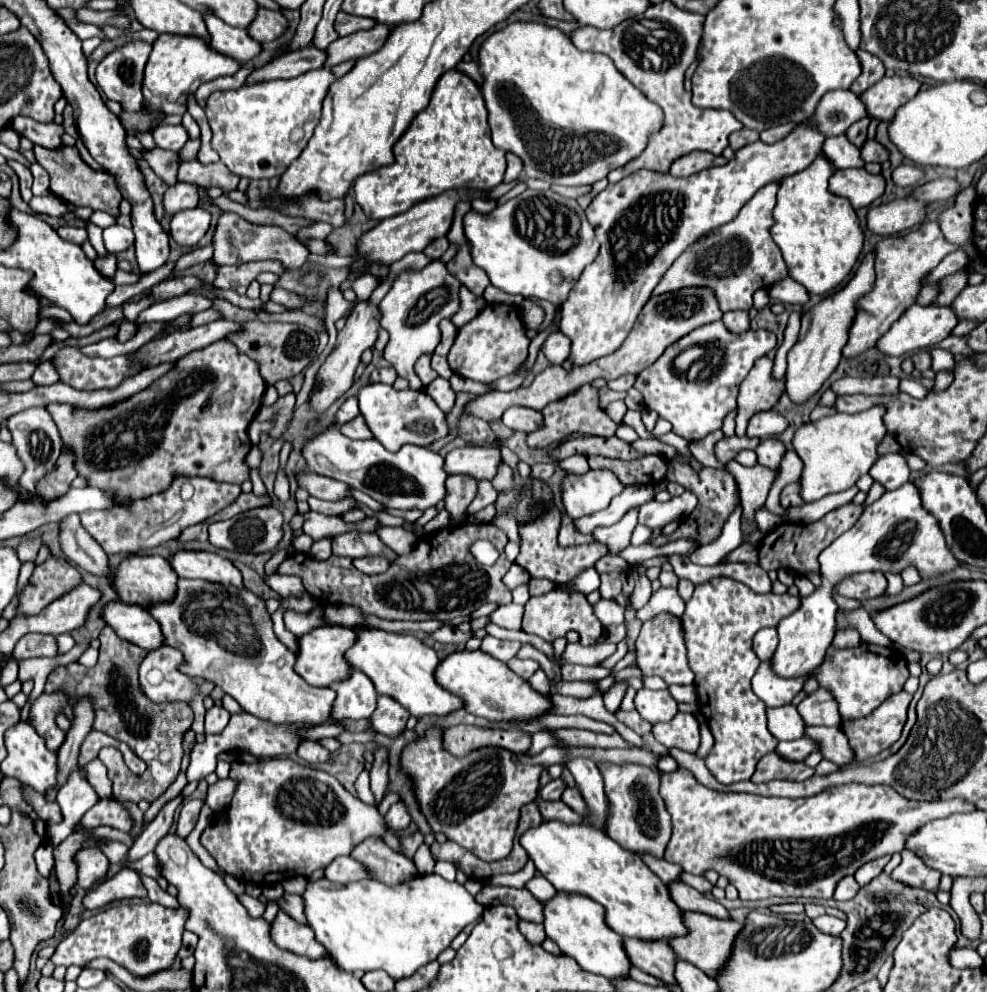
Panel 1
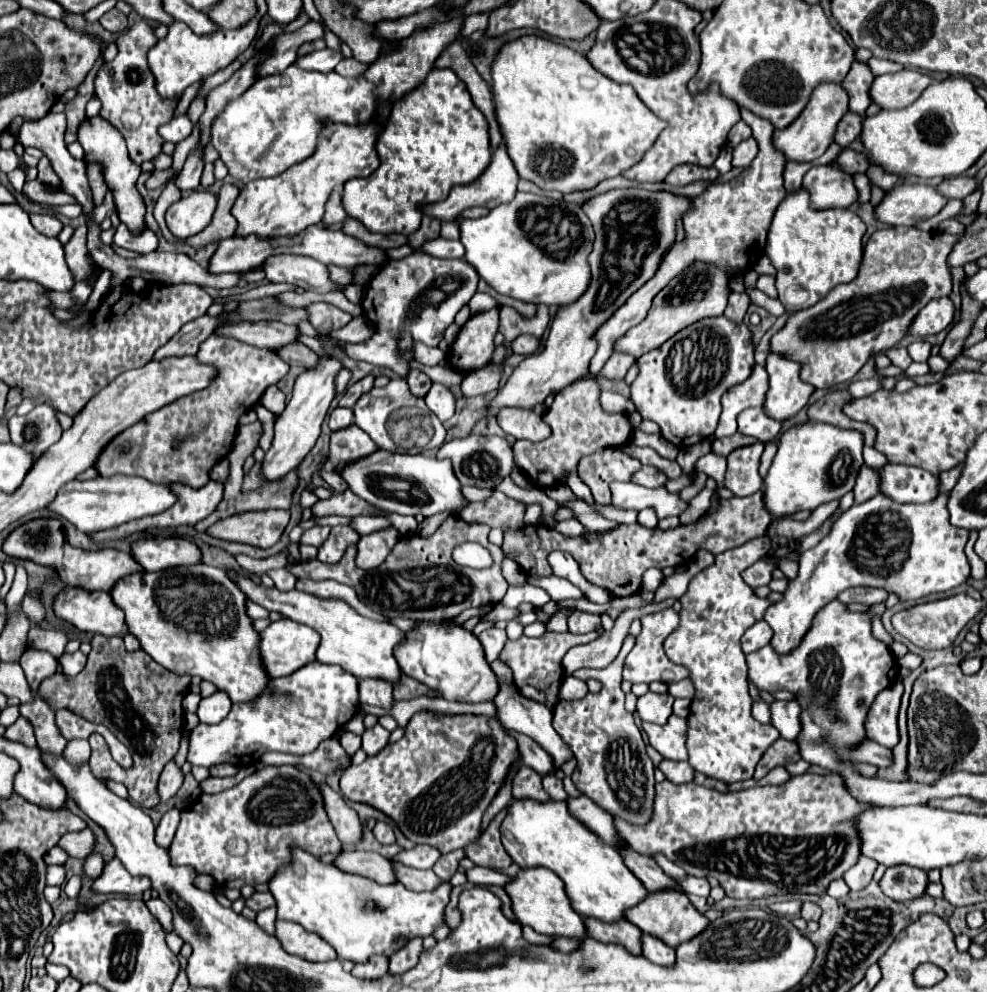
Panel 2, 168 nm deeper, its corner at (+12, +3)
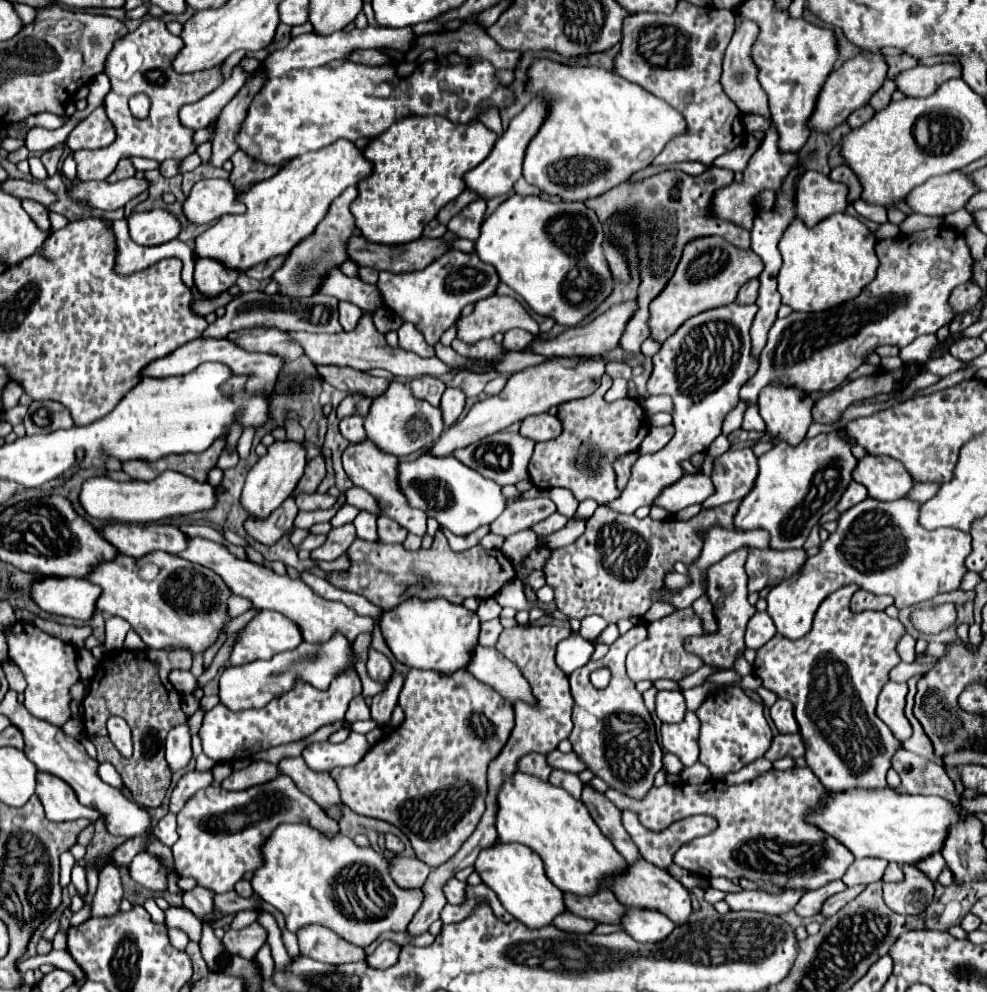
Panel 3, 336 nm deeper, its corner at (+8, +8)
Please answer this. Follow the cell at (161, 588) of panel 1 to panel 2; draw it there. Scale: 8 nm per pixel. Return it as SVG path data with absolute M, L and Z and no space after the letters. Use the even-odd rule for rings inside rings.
M40 518L40 520L32 520L32 522L22 524L20 528L16 528L6 538L4 552L8 556L14 556L14 558L30 558L38 564L52 566L52 568L58 570L60 578L68 586L84 588L88 592L94 592L94 590L110 592L116 586L114 582L130 576L130 574L144 572L142 566L128 552L120 552L120 550L112 550L112 548L102 548L102 550L96 550L96 552L84 552L80 548L72 548L64 540L62 524L60 524L58 518Z

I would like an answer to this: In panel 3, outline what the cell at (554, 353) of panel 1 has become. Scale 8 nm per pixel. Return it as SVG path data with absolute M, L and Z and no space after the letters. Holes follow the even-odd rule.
M510 329L510 331L504 333L502 345L504 345L508 351L522 351L532 339L534 339L534 335L526 333L524 329Z

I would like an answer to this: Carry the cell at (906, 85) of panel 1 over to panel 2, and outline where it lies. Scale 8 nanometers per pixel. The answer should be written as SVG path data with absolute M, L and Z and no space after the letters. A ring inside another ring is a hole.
M900 70L894 74L882 74L874 78L870 86L870 98L874 104L878 104L882 110L892 110L892 108L904 108L922 90L932 82L928 74L922 74L918 70Z

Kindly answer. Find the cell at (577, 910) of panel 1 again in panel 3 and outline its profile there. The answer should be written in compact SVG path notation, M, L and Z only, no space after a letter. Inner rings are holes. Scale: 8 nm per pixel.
M496 841L494 845L482 849L474 863L474 871L480 875L482 883L498 895L500 903L530 929L550 925L558 913L566 911L562 891L554 889L546 873L542 873L542 859L522 843Z

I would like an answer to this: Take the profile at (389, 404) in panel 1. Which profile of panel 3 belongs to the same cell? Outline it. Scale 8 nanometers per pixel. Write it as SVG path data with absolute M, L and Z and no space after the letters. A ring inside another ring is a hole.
M390 383L388 391L378 397L378 401L372 401L370 413L364 419L364 427L368 433L368 439L382 451L392 453L396 457L416 453L430 445L434 439L438 439L444 431L440 409L434 409L426 401L416 401L416 397L410 393L410 387L404 383Z

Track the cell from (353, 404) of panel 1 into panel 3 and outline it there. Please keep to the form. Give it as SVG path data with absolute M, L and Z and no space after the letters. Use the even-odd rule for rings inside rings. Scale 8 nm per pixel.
M346 417L346 421L340 421L340 431L350 443L366 441L366 431L364 431L364 419L362 417Z

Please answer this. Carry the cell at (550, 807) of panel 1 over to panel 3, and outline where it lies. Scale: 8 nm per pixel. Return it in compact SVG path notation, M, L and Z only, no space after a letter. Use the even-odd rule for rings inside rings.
M526 753L526 755L520 757L520 761L518 761L518 771L536 775L536 777L540 777L540 779L546 781L548 775L550 775L550 771L552 771L552 767L548 765L546 755L542 755L542 753Z

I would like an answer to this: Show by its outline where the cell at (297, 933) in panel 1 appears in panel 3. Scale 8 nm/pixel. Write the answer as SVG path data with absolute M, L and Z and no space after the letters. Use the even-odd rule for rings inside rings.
M320 925L302 927L298 931L298 943L300 943L300 953L304 957L328 965L342 965L342 963L354 963L366 959L366 951L362 947L356 947L340 939L336 933Z

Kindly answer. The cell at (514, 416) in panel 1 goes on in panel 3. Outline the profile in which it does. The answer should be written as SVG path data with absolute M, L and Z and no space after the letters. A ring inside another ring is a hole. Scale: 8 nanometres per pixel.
M548 413L526 417L522 421L522 427L520 427L520 435L528 437L528 439L534 439L534 441L554 439L554 437L560 435L560 431L562 431L560 421L552 415L548 415Z

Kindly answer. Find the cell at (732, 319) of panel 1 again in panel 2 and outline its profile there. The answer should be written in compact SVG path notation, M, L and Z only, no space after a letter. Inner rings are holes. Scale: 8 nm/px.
M732 292L730 298L728 298L728 306L726 306L726 310L724 310L724 316L726 316L730 322L738 324L738 322L742 322L742 318L744 318L744 314L746 314L746 310L748 310L748 304L750 304L750 298L748 298L746 292L742 292L742 294Z

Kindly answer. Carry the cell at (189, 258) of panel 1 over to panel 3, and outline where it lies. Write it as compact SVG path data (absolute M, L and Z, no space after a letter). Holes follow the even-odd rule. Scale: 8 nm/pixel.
M240 149L230 157L230 161L234 165L230 173L230 181L234 183L236 189L250 189L252 185L276 175L278 169L282 167L282 165L266 165L262 161L256 161L254 157L250 157Z

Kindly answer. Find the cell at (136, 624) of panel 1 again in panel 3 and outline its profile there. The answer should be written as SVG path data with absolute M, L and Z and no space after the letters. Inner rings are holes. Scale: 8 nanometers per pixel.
M40 577L30 585L30 599L48 613L88 621L98 597L98 585L78 577Z

